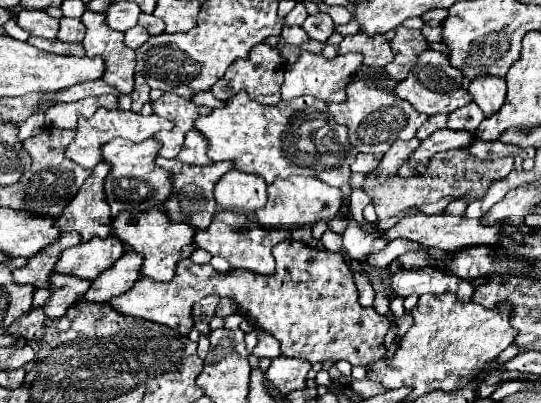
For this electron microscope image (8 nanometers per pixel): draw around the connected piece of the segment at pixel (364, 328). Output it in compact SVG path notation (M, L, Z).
M286 239L272 247L272 255L276 259L276 271L272 275L258 275L258 273L240 271L240 269L220 273L210 263L196 265L190 259L182 259L176 267L172 281L156 283L150 279L138 279L132 289L110 299L108 305L116 313L122 313L126 317L148 319L148 321L166 325L170 329L176 329L182 335L188 335L188 331L194 325L190 317L190 309L196 301L210 295L216 295L222 299L228 297L252 321L256 329L262 329L280 341L286 357L300 357L300 359L310 361L312 365L316 363L324 365L326 361L338 361L338 359L346 359L350 365L366 365L366 361L372 361L374 357L382 357L382 353L386 351L384 335L390 329L390 319L386 315L376 313L376 309L366 309L358 303L358 289L354 285L354 277L342 253L318 251L306 243Z

